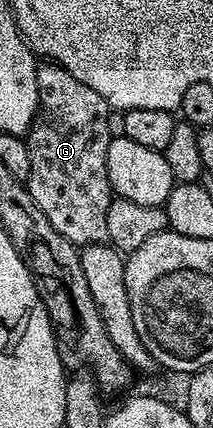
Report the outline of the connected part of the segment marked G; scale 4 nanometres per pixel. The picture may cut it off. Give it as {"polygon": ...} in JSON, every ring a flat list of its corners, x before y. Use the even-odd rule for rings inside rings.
{"polygon":[[41,63,37,67,37,114,27,134,31,155,31,175,27,188,35,207,51,219,51,227,71,244,84,247,108,242,107,207,111,207,114,191,107,175,107,147,111,138,107,135,107,115,111,107,105,102,104,93,91,91,87,83,79,83,78,77,64,64]]}

